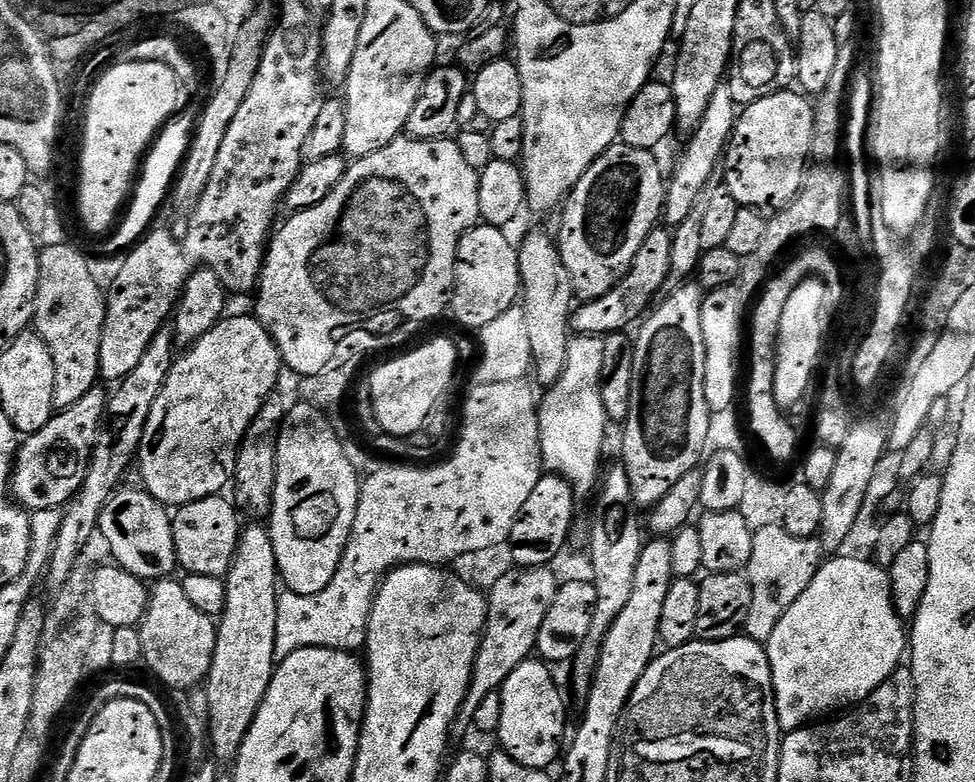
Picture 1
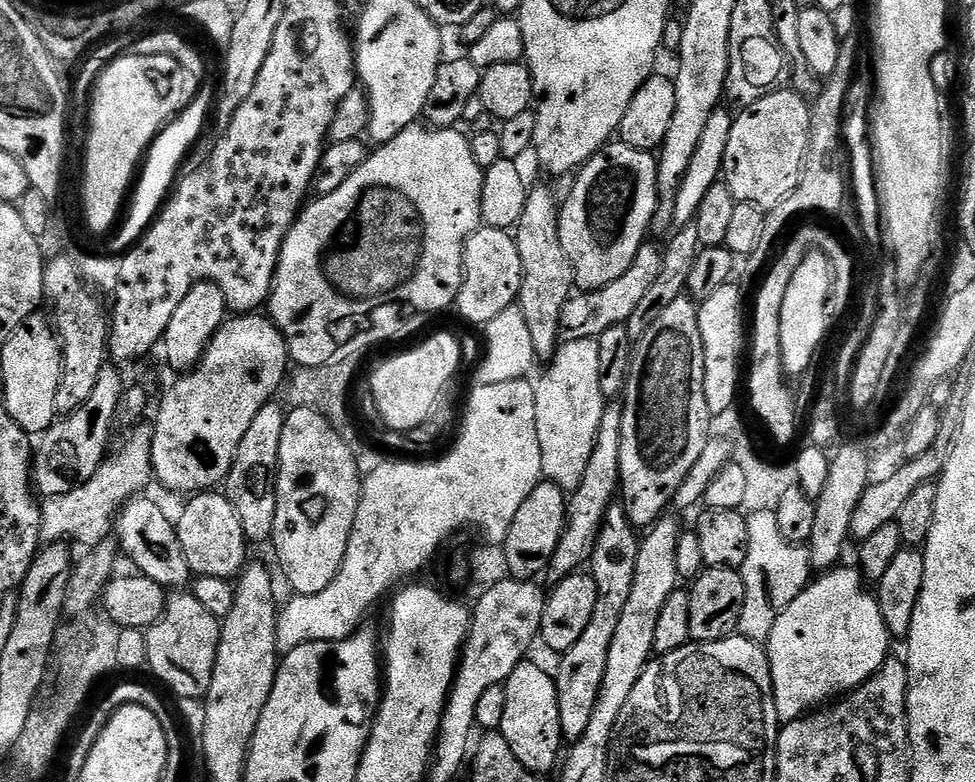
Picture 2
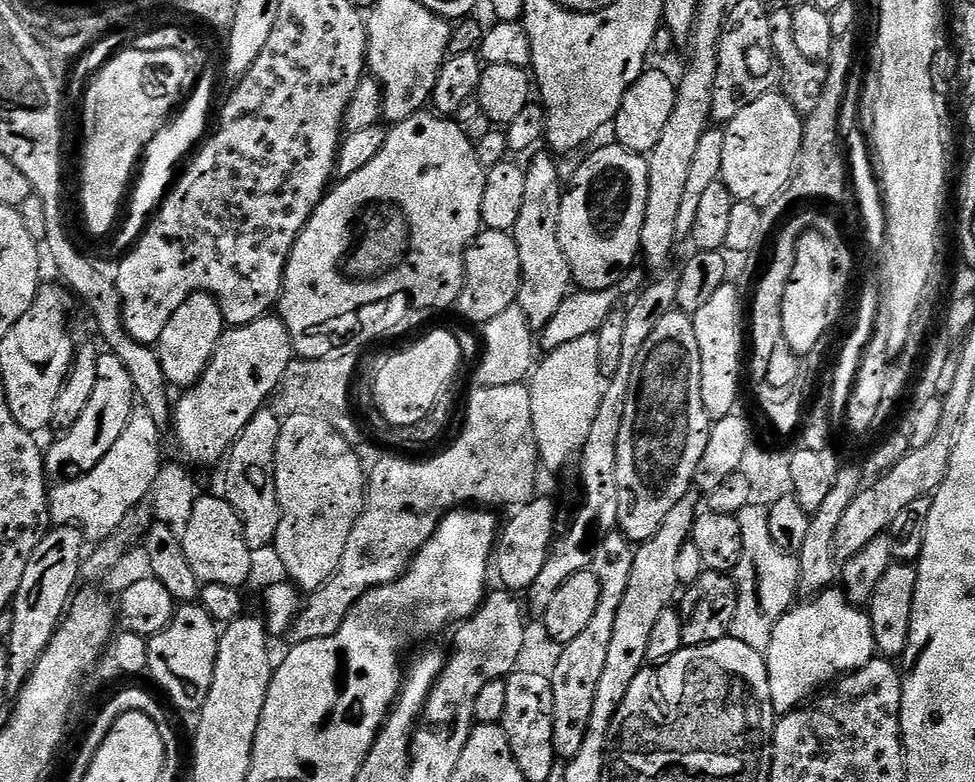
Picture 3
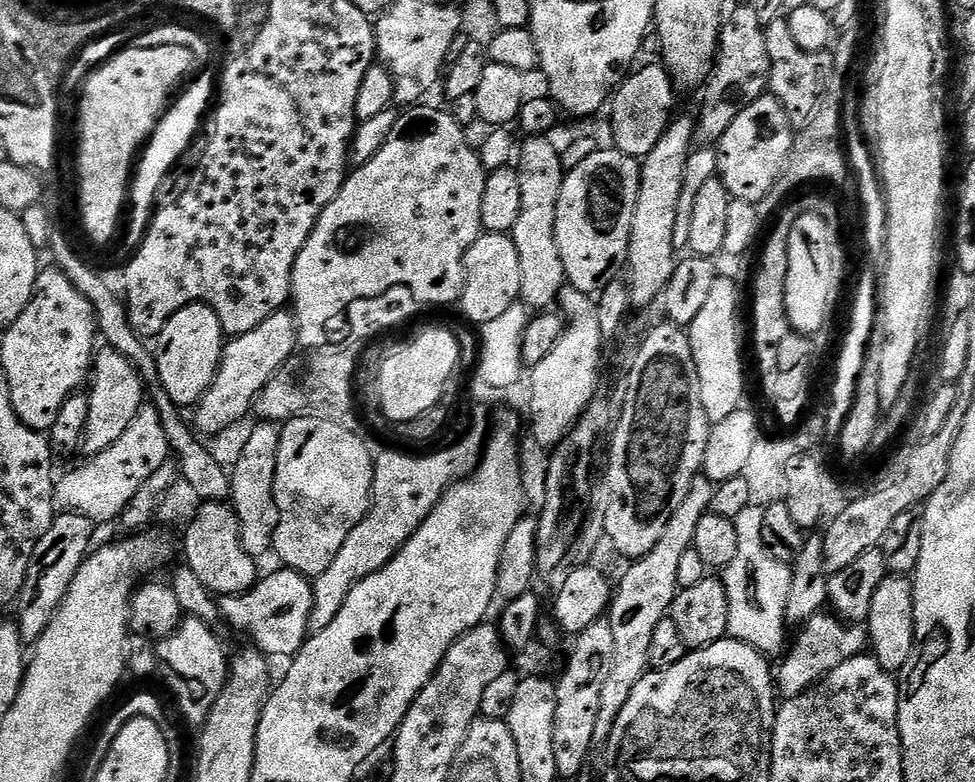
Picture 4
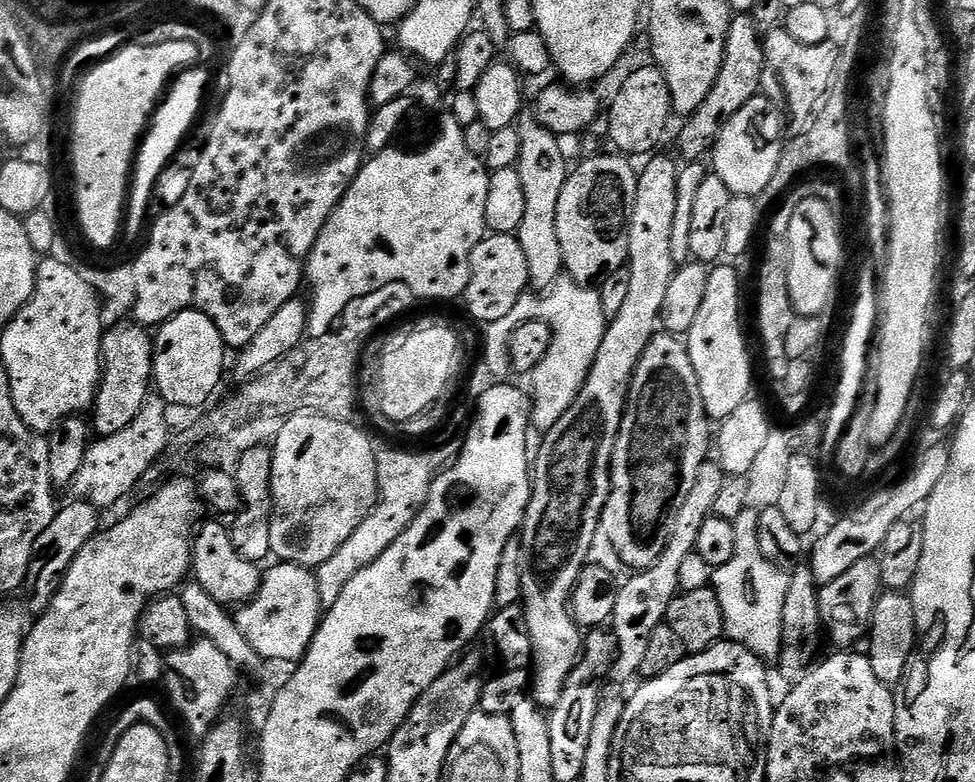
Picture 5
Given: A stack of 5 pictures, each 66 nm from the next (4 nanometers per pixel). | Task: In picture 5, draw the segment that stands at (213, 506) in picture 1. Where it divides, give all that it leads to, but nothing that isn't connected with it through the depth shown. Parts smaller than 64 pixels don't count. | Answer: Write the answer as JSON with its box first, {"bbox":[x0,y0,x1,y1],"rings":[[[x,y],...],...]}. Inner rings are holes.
{"bbox":[192,520,262,606],"rings":[[[212,520],[209,524],[201,523],[195,533],[192,542],[192,567],[195,583],[202,587],[218,603],[225,606],[243,605],[251,601],[260,588],[262,579],[262,568],[259,563],[247,560],[245,556],[236,549],[232,541],[232,534],[227,523],[219,524]]]}

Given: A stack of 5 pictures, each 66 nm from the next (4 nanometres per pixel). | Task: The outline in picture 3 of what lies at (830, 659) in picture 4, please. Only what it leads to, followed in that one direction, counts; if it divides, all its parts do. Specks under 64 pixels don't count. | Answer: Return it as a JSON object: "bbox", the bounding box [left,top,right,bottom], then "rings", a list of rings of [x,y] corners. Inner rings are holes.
{"bbox":[766,586,878,714],"rings":[[[833,586],[803,602],[805,604],[797,603],[778,622],[766,653],[770,698],[777,714],[793,712],[809,698],[815,697],[823,684],[831,685],[857,672],[878,652],[867,611],[853,604],[839,587]]]}

